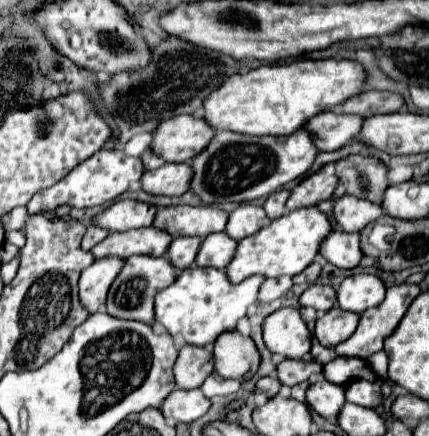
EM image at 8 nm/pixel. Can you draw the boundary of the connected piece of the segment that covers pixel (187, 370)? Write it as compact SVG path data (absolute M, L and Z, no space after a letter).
M184 345L174 365L176 385L180 389L196 389L214 373L214 355L204 347Z

